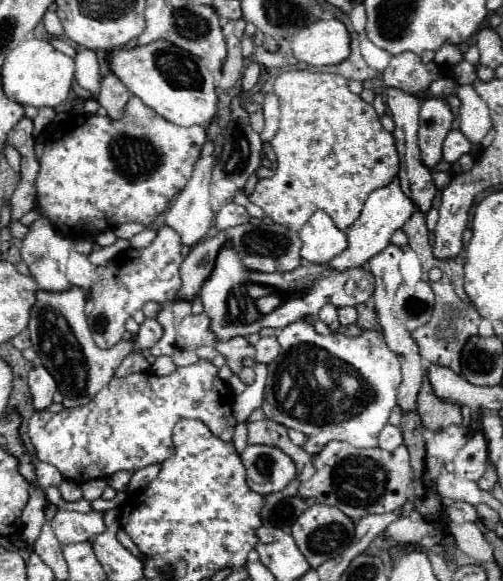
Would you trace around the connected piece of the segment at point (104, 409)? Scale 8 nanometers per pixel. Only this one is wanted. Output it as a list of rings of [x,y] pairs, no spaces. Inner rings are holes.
[[[198,359],[166,377],[150,371],[112,377],[90,403],[78,409],[60,413],[34,411],[28,421],[28,435],[40,461],[54,465],[64,479],[86,483],[118,471],[134,473],[142,467],[164,463],[174,453],[172,429],[180,419],[200,419],[218,439],[232,441],[236,419],[230,403],[232,397],[226,383],[218,377],[218,367],[208,359]]]

